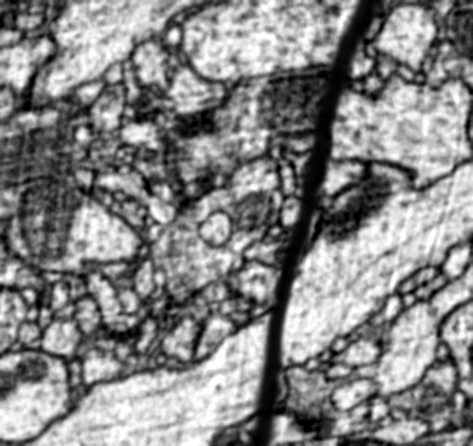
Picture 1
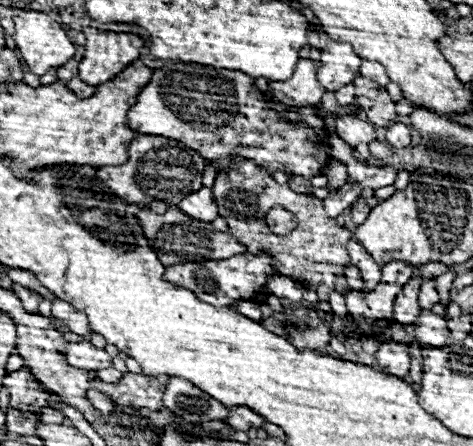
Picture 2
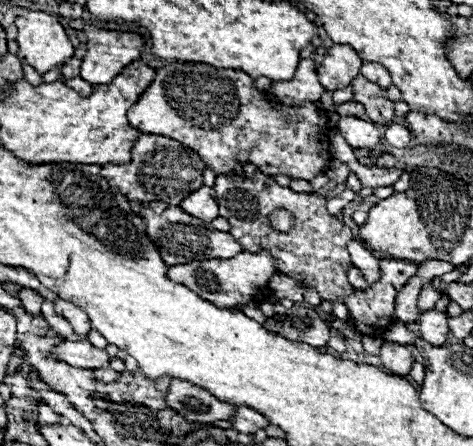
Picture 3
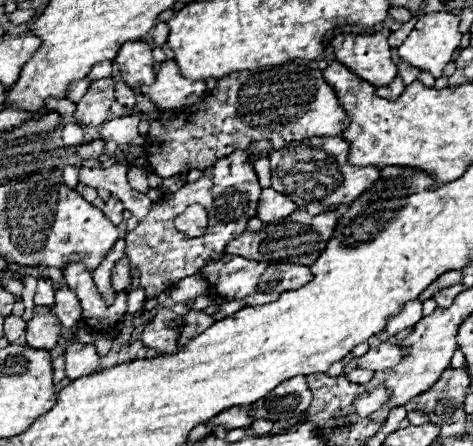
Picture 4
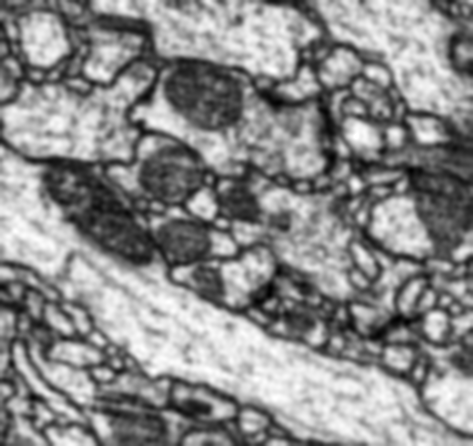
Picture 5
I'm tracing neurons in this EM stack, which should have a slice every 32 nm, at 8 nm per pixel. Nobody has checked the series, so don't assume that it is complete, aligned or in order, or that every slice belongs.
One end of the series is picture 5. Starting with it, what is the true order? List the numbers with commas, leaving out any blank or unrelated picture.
5, 3, 2, 4, 1

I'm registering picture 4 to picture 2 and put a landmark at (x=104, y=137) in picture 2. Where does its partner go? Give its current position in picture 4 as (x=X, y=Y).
(x=368, y=137)

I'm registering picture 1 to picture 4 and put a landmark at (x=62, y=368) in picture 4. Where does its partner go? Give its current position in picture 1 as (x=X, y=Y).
(x=77, y=372)

